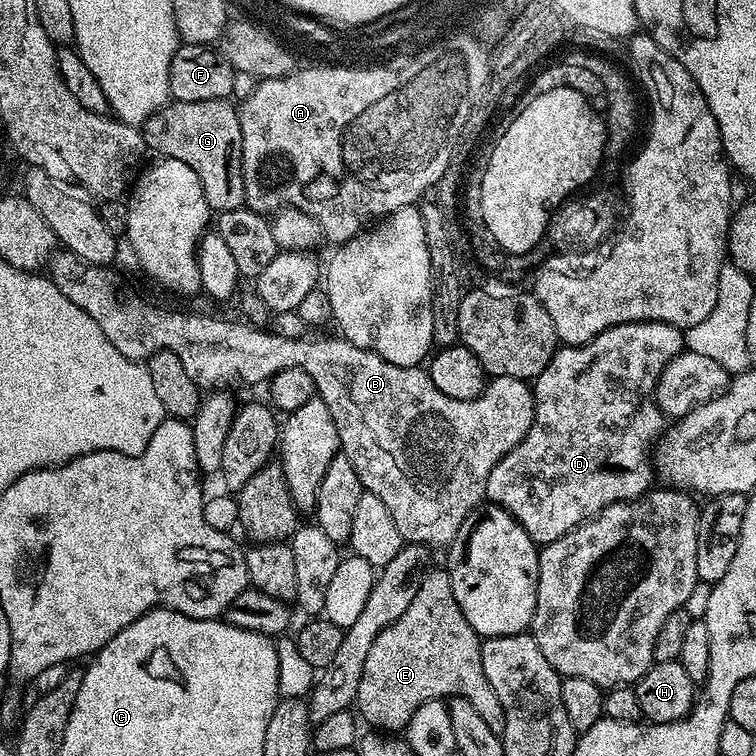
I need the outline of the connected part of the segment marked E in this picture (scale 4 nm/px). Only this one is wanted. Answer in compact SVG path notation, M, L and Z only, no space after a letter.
M429 570L420 578L418 594L414 594L414 602L406 609L406 614L382 630L378 638L374 638L374 646L370 646L370 655L366 657L366 666L362 666L362 682L358 682L355 711L359 719L364 720L376 730L388 734L396 734L408 727L410 718L422 702L430 702L437 698L465 696L474 705L474 710L490 726L490 730L503 733L506 726L506 714L502 710L502 702L498 702L498 694L494 694L494 686L486 679L486 670L482 670L482 654L480 646L482 637L466 622L466 614L458 606L454 598L454 586L450 582L447 571Z

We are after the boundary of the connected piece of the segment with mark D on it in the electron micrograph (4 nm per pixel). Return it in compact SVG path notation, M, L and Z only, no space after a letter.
M666 322L619 324L598 334L585 344L557 347L546 370L542 370L542 374L538 374L531 385L536 405L534 406L534 422L530 426L526 438L522 438L522 442L518 442L518 446L514 446L514 450L510 450L510 454L506 454L506 458L502 458L502 462L498 462L498 466L494 466L494 470L490 470L490 478L486 482L484 491L487 503L497 504L499 508L506 510L519 522L522 530L526 530L526 534L530 534L530 538L537 546L543 546L562 538L562 534L570 534L570 530L574 530L579 524L586 523L591 516L596 516L602 510L606 510L606 506L617 504L623 500L637 500L639 496L643 496L653 487L652 480L654 481L654 460L650 453L666 428L666 417L656 405L656 383L662 370L666 370L666 366L671 360L683 351L685 351L684 332Z

